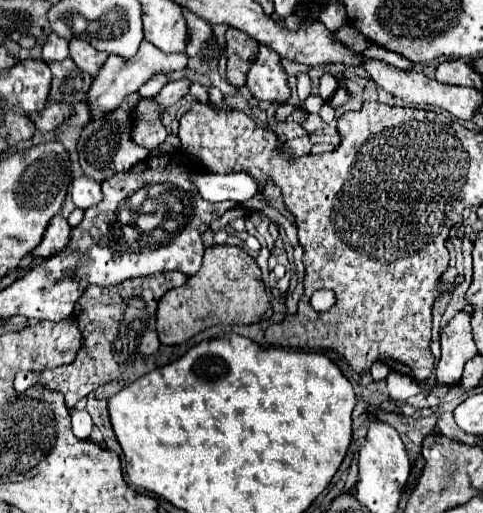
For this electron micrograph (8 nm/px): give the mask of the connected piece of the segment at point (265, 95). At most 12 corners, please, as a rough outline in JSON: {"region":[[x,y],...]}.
{"region":[[260,45],[246,87],[260,101],[286,101],[280,55]]}

